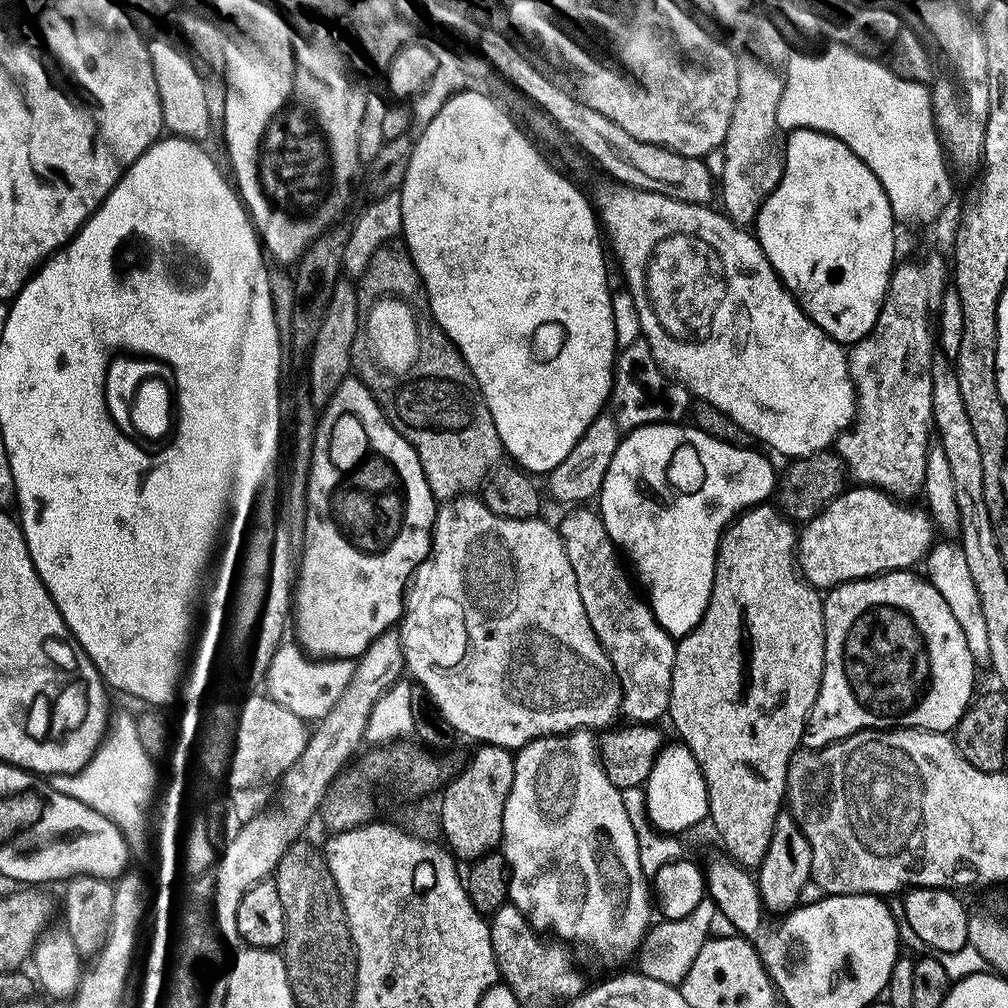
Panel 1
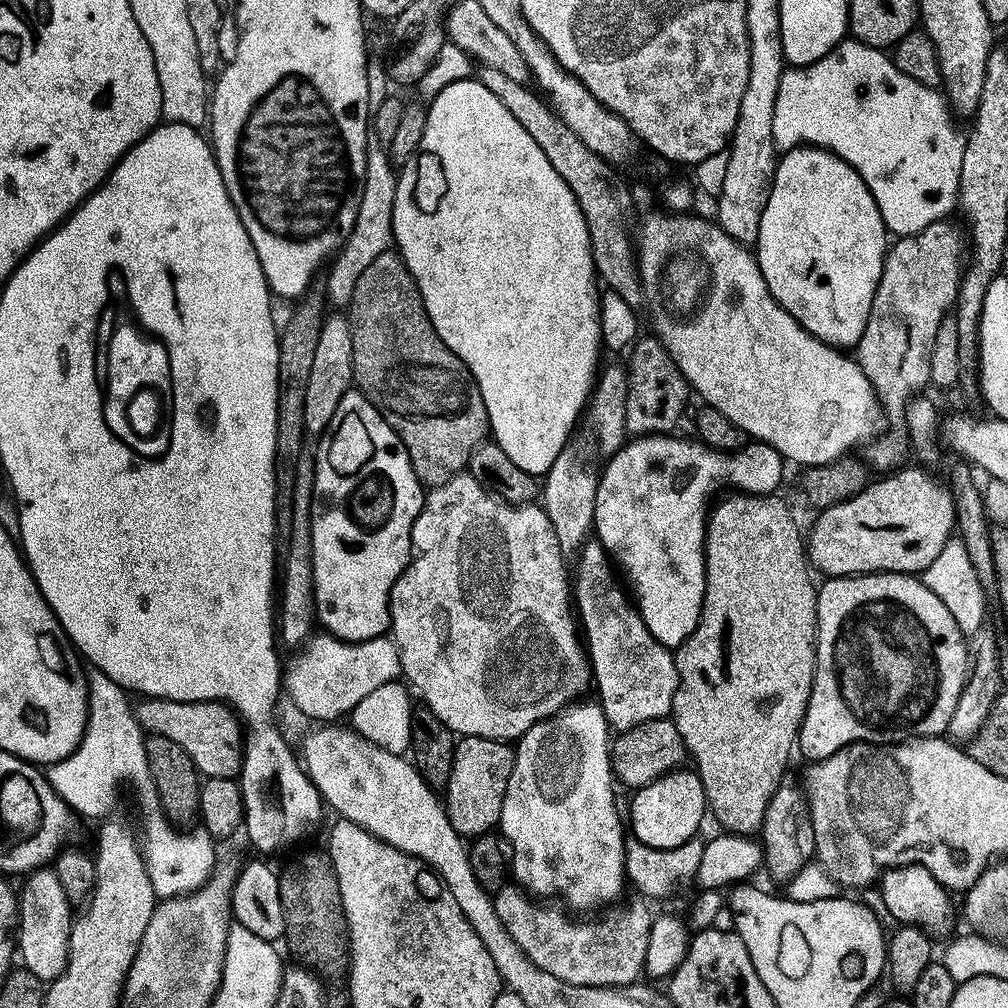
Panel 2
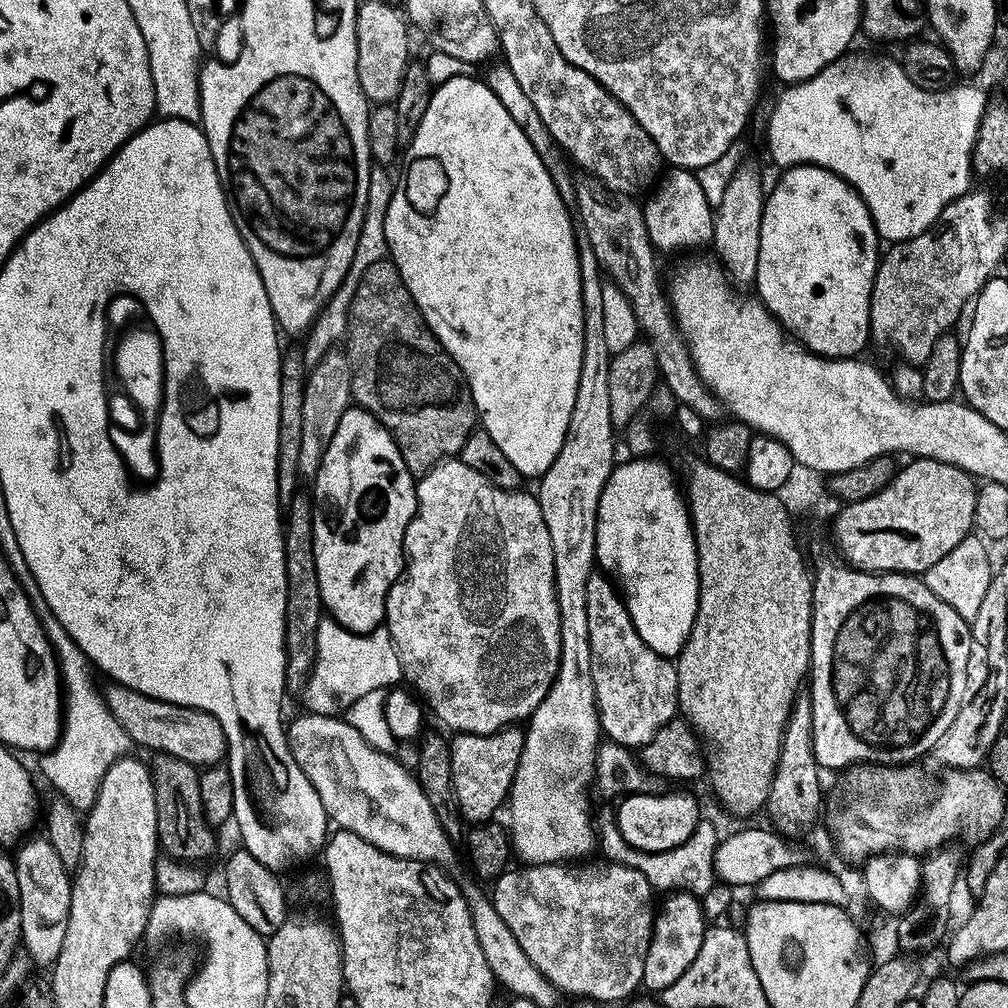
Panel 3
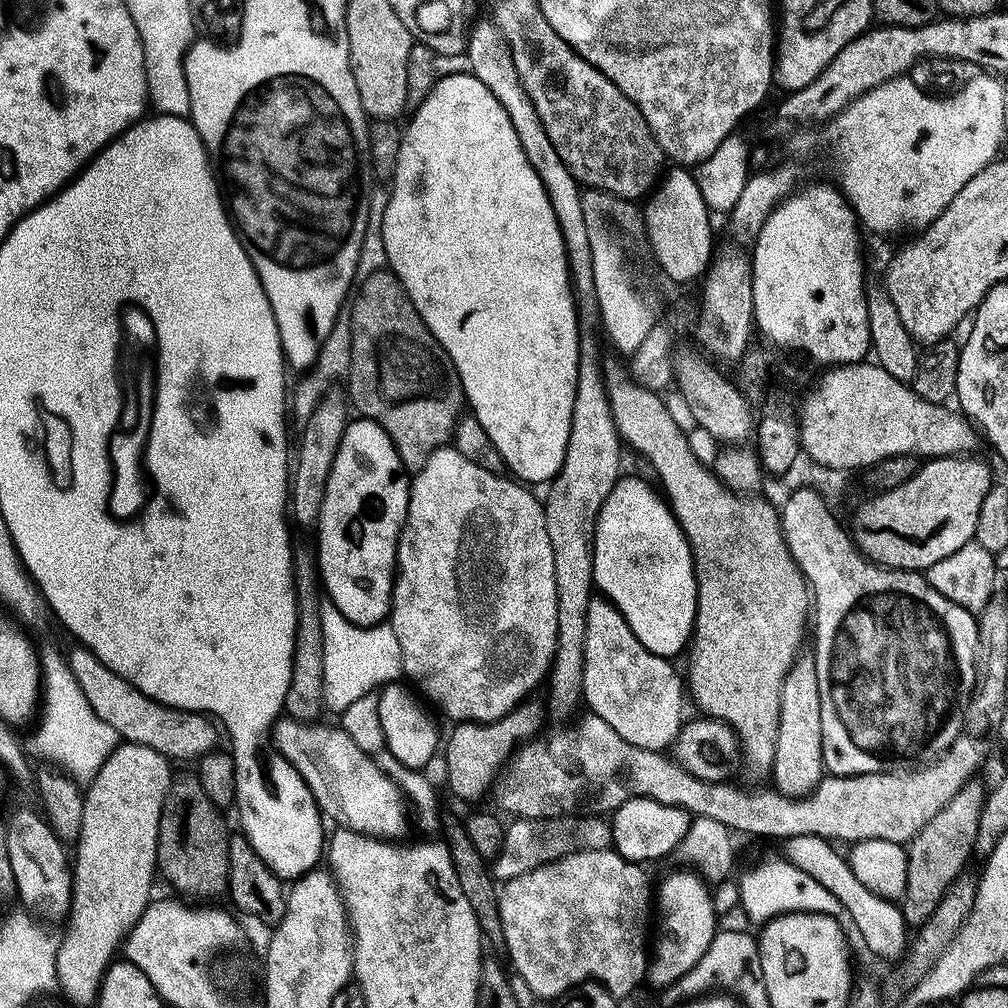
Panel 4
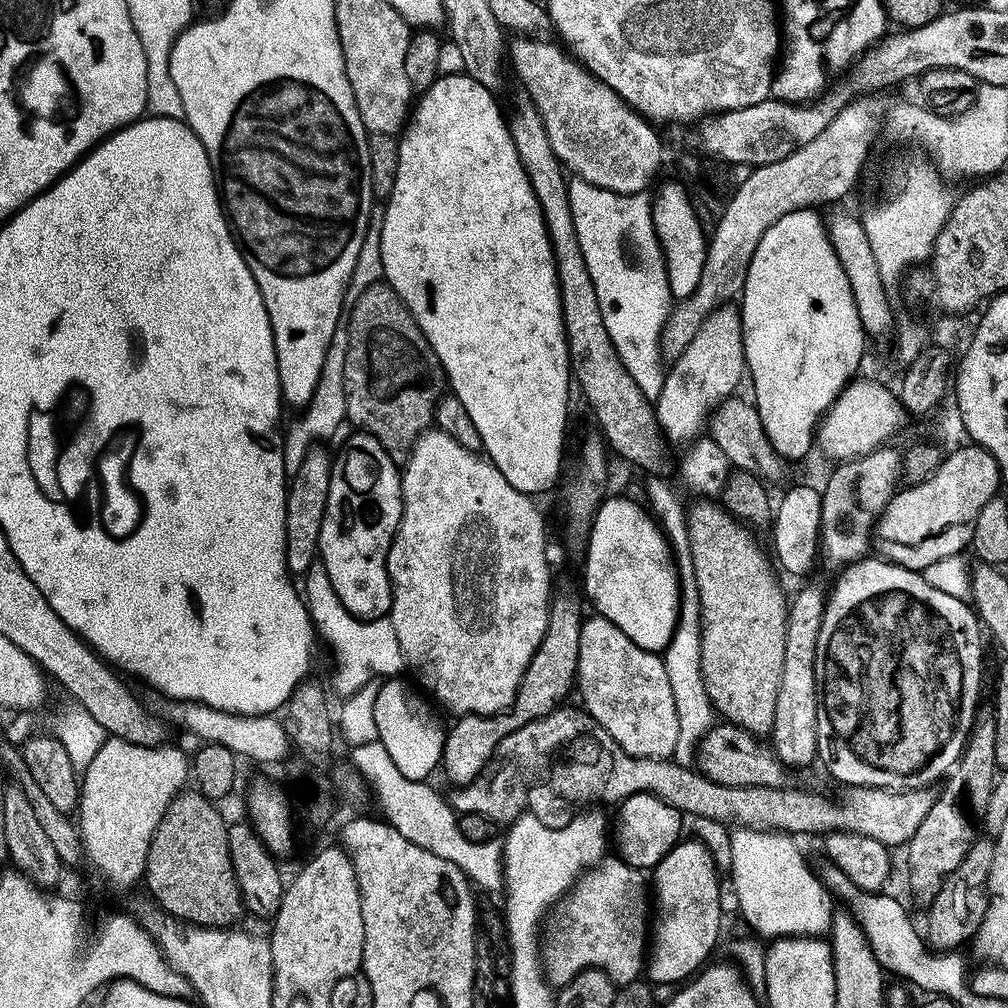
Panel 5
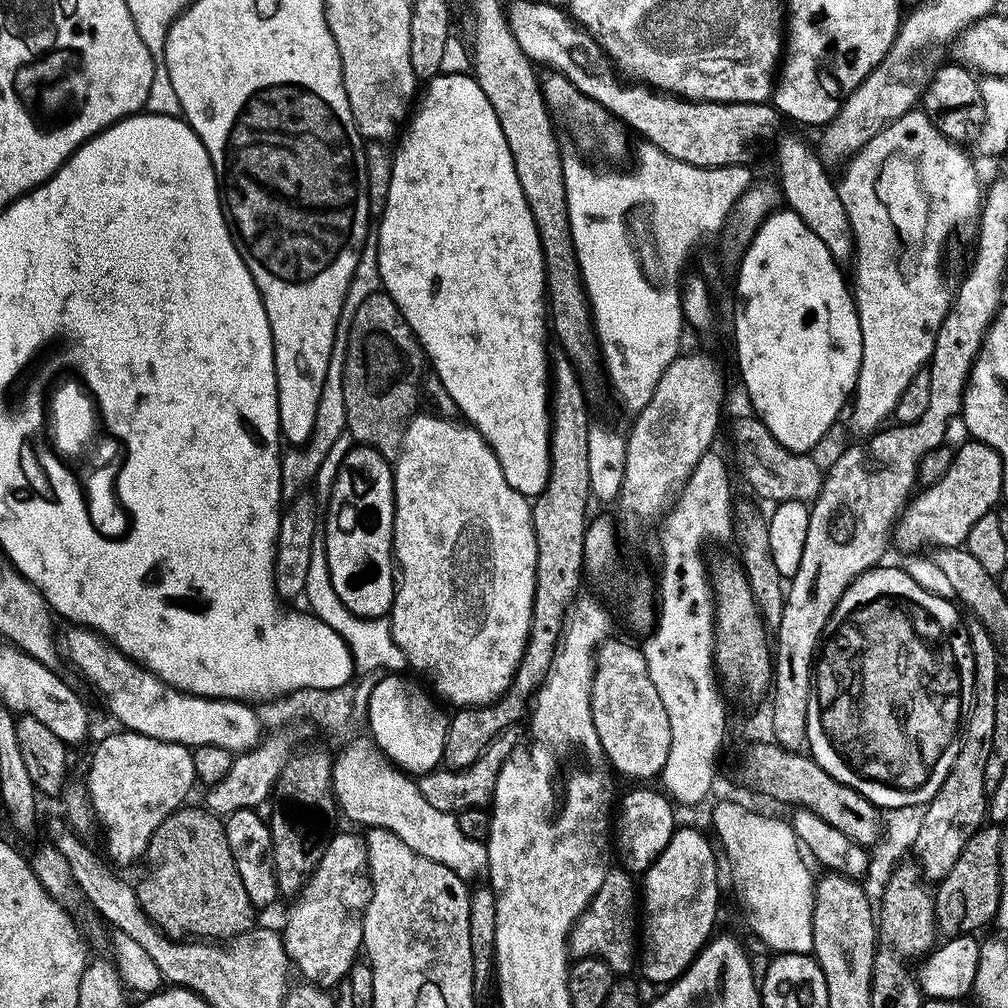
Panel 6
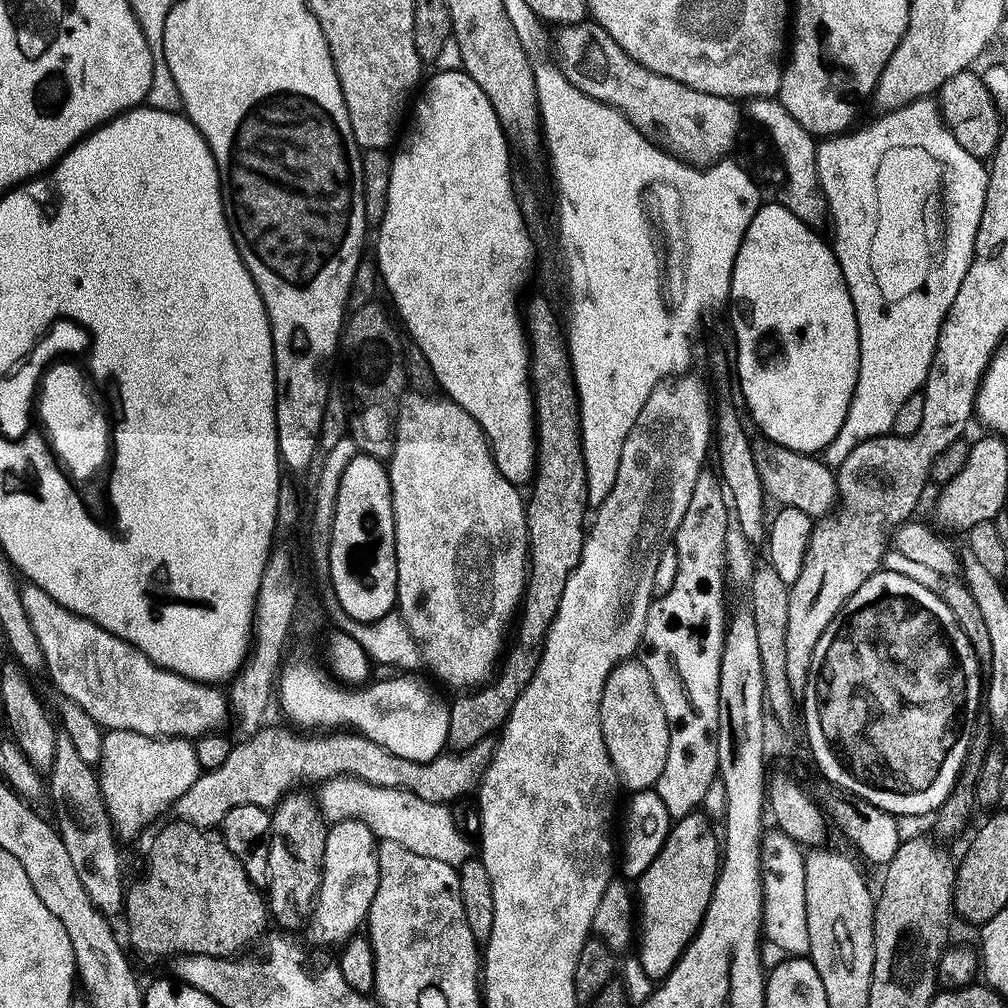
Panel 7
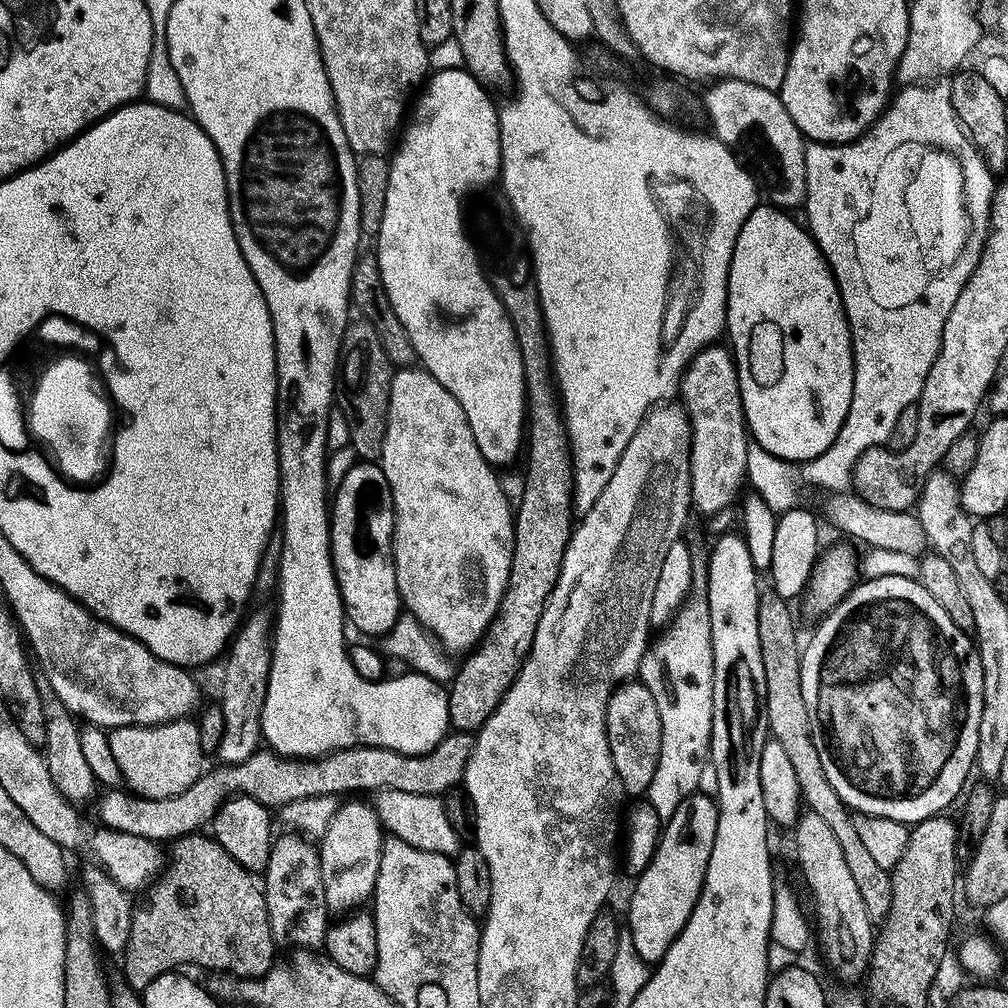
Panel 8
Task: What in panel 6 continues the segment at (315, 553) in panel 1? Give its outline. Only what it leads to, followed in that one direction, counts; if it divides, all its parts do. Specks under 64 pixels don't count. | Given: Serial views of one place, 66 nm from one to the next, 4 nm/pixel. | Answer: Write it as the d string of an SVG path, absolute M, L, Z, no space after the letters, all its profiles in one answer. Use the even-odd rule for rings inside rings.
M371 446L352 447L346 458L342 458L326 511L328 520L326 516L322 535L330 566L330 582L334 582L338 598L342 598L355 616L387 617L392 611L397 581L392 555L396 481L393 465L384 453Z

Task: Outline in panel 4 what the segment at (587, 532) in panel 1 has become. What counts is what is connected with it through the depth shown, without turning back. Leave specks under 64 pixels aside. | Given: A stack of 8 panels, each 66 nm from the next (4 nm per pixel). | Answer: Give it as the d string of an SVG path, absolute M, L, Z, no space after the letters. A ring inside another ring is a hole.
M594 598L586 610L586 642L584 643L584 673L582 674L583 703L588 703L587 711L602 718L619 736L626 738L634 746L642 746L655 752L667 749L676 740L680 725L685 723L684 700L686 704L686 684L676 673L671 659L654 654L634 638L634 630L626 626L626 618L609 600Z

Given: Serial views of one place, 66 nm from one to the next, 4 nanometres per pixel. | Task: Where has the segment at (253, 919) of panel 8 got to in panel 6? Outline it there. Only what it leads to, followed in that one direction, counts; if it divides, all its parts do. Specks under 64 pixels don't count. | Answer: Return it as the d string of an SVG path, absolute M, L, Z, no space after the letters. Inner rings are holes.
M181 806L177 808L176 811L170 813L169 816L164 819L162 826L158 826L158 830L154 830L146 853L148 876L142 877L138 882L135 881L136 897L145 914L147 914L147 916L156 923L157 928L169 938L203 938L208 942L227 942L233 940L236 936L240 936L244 932L250 931L252 927L254 927L255 920L252 919L258 916L258 912L257 909L252 907L250 897L246 894L245 888L242 887L242 877L238 874L238 866L234 866L234 854L230 854L230 842L226 842L224 820L203 806L197 806L197 808L188 807L189 806Z

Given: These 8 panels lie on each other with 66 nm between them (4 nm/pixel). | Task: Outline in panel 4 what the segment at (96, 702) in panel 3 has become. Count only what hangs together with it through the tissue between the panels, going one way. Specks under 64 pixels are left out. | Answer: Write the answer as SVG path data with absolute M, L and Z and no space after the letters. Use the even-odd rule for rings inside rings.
M52 644L39 645L40 670L42 673L42 715L36 733L26 740L29 753L37 752L41 761L55 766L65 776L72 777L80 786L87 785L102 770L102 762L118 746L118 737L109 723L98 718L82 694L82 686L70 674L65 653L59 652ZM44 712L44 717L43 716Z

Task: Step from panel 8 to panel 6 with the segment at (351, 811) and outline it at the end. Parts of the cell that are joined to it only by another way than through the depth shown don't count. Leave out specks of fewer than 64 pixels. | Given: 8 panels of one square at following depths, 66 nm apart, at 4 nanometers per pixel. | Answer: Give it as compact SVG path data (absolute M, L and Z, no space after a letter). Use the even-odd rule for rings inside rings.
M337 831L332 839L328 841L326 846L326 854L322 854L322 862L318 862L318 866L312 871L312 877L308 883L304 885L304 891L291 901L292 904L288 908L288 917L284 920L284 928L282 927L282 935L284 938L284 949L288 955L289 961L308 979L307 983L312 986L319 986L325 990L331 989L331 984L336 984L347 977L348 972L352 969L352 965L357 963L358 957L362 952L364 942L364 915L368 909L368 900L372 896L372 876L368 873L368 851L364 845L365 837L363 835L355 836L352 832Z

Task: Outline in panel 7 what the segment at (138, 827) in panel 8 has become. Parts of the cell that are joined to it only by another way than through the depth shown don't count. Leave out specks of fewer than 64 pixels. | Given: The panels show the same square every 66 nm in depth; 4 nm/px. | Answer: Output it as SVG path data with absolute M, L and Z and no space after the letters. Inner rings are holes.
M263 726L252 736L243 739L242 744L233 743L226 762L222 762L222 766L209 772L201 771L194 786L190 786L190 790L186 790L186 794L182 794L182 798L178 798L178 802L174 805L175 819L185 820L187 824L193 824L199 828L215 829L224 821L226 814L230 814L230 810L234 810L234 806L249 804L271 810L289 792L299 789L301 786L312 786L308 784L319 785L323 781L333 780L335 776L353 776L362 782L370 782L374 786L401 788L410 794L418 794L418 798L423 798L425 802L448 806L477 791L480 780L484 777L484 767L487 766L493 749L491 743L481 742L472 748L445 750L439 756L435 756L433 760L414 762L410 758L398 758L398 754L378 746L378 742L351 730L332 730L327 734L301 734L291 727L283 727Z

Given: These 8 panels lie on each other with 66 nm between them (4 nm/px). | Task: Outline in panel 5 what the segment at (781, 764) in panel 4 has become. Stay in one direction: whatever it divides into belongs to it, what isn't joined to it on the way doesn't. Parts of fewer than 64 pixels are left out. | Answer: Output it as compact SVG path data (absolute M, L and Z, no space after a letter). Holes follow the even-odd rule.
M808 584L788 605L786 622L786 651L782 661L782 679L778 682L778 702L774 702L774 726L770 743L776 757L789 769L804 768L817 759L818 710L820 693L816 683L816 651L818 634L824 617L826 588L820 584Z

